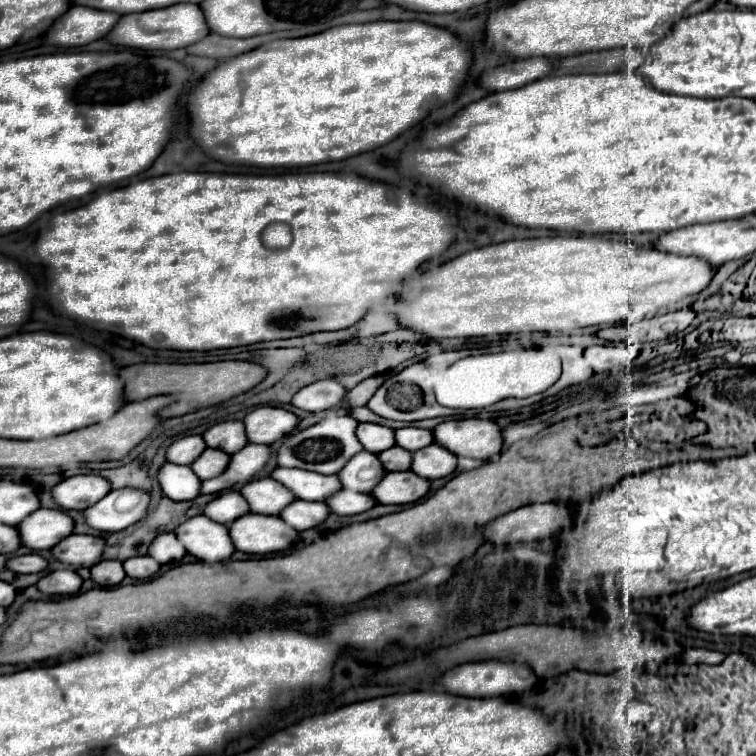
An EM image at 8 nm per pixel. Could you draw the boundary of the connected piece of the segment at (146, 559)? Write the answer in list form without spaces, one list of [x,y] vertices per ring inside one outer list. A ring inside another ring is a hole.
[[[150,555],[132,557],[132,559],[124,561],[124,571],[132,579],[150,579],[158,573],[158,569],[160,569],[160,565]]]

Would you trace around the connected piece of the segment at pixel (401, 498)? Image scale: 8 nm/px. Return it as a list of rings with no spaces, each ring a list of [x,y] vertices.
[[[414,471],[388,473],[378,487],[374,487],[372,495],[378,503],[384,505],[408,505],[422,499],[430,489],[430,481],[422,479]]]

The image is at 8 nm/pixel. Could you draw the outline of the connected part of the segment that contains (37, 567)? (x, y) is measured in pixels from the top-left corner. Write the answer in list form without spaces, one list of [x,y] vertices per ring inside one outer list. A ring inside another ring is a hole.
[[[38,553],[18,555],[8,561],[8,569],[12,569],[14,573],[40,573],[40,571],[46,571],[46,567],[48,567],[48,561]]]

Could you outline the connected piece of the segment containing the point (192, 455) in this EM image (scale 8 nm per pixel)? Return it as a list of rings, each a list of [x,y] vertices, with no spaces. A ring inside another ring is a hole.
[[[190,435],[190,437],[174,441],[168,447],[166,457],[170,463],[176,463],[176,465],[192,465],[202,455],[204,449],[206,449],[204,439],[200,435]]]

